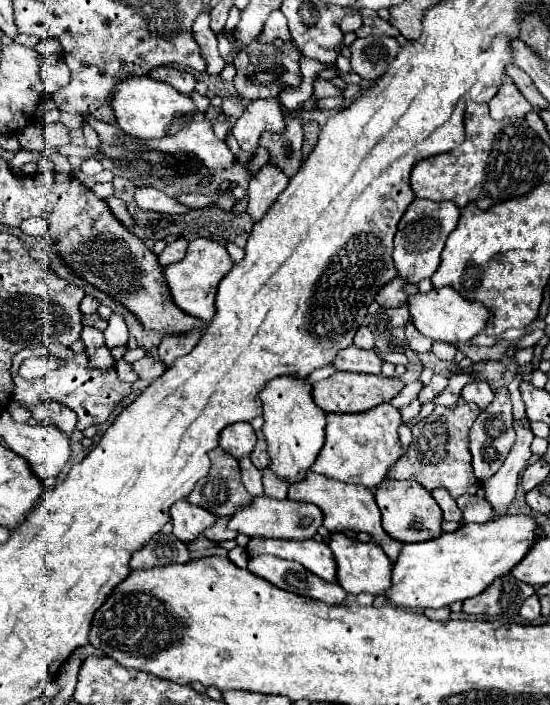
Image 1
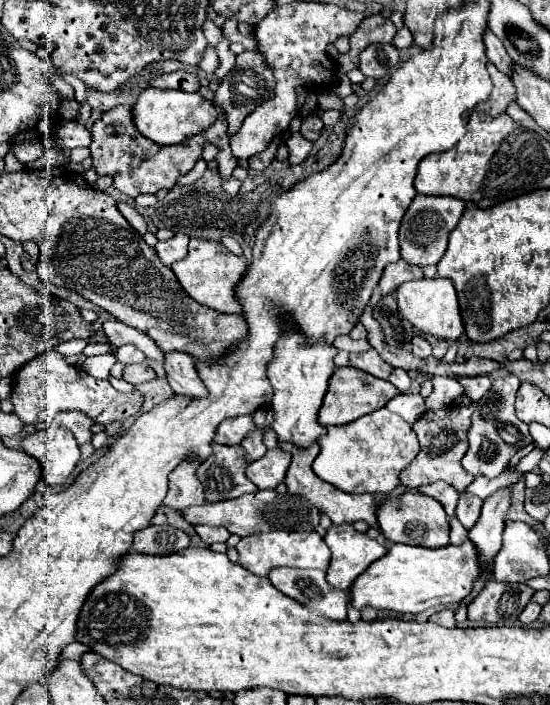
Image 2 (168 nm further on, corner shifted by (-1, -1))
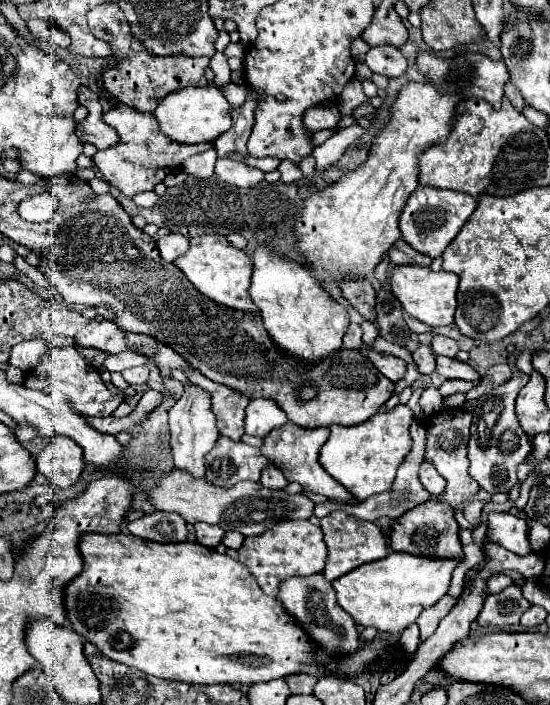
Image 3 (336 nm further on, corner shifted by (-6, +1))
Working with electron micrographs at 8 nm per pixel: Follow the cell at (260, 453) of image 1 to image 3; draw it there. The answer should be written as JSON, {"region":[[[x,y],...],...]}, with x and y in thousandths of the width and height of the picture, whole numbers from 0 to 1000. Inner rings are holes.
{"region":[[[489,658],[478,670],[475,670],[475,687],[482,692],[493,695],[515,695],[522,689],[522,681],[515,675],[515,670],[507,670],[507,664],[500,664],[496,658]]]}

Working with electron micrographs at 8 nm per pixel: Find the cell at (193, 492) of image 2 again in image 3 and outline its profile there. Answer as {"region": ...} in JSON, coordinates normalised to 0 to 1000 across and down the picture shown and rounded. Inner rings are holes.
{"region":[[[355,545],[336,548],[336,559],[307,582],[307,601],[311,601],[311,635],[315,635],[318,664],[333,664],[347,670],[355,678],[369,678],[373,644],[387,635],[391,624],[398,621],[391,587],[384,584],[384,567],[376,567],[376,556],[369,556],[369,550]]]}

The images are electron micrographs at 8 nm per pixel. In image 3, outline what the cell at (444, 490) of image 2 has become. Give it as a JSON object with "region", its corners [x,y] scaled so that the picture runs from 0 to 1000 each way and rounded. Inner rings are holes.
{"region":[[[769,655],[762,661],[762,681],[773,689],[776,698],[784,698],[787,704],[795,704],[805,692],[809,692],[809,681],[798,670],[791,670],[791,661],[780,655]]]}

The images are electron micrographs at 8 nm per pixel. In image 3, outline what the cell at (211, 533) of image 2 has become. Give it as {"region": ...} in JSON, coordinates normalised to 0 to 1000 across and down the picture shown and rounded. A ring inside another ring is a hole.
{"region":[[[358,740],[355,743],[358,769],[376,774],[376,777],[391,777],[402,769],[405,757],[409,757],[405,749],[395,749],[395,746],[384,746],[384,743],[373,743],[373,740]]]}

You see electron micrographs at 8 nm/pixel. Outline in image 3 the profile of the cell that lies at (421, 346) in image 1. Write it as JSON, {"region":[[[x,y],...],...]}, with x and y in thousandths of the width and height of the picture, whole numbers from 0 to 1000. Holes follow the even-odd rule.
{"region":[[[762,491],[751,499],[751,516],[762,525],[762,530],[780,533],[791,525],[791,502],[787,502],[784,491]]]}

